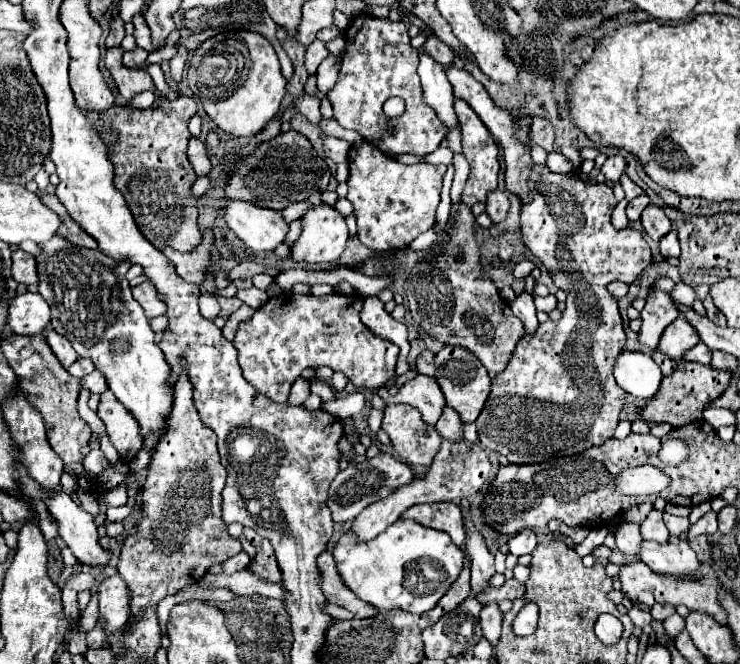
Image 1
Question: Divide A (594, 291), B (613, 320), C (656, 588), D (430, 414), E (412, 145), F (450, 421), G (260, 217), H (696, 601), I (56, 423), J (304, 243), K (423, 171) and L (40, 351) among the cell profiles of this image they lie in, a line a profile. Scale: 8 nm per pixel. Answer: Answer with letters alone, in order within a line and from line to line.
A B
C H
D
E
F
G
I L
J
K

